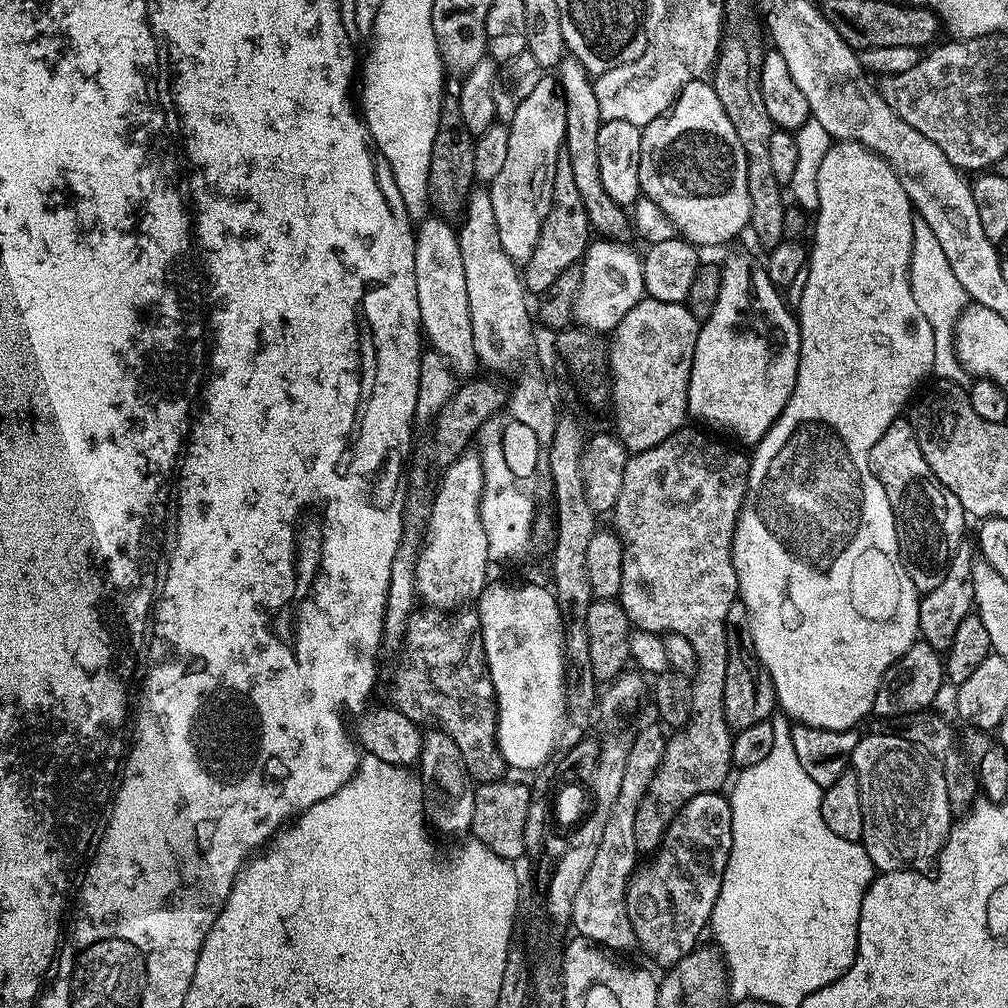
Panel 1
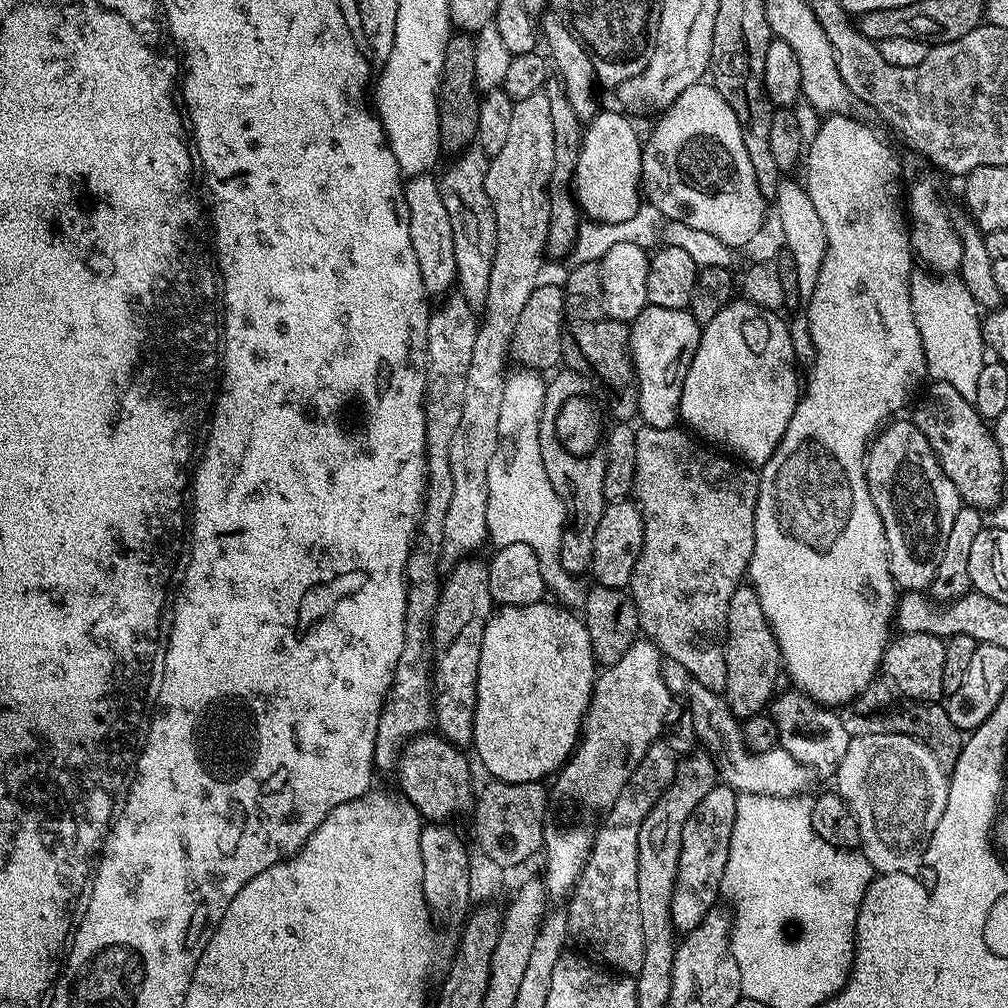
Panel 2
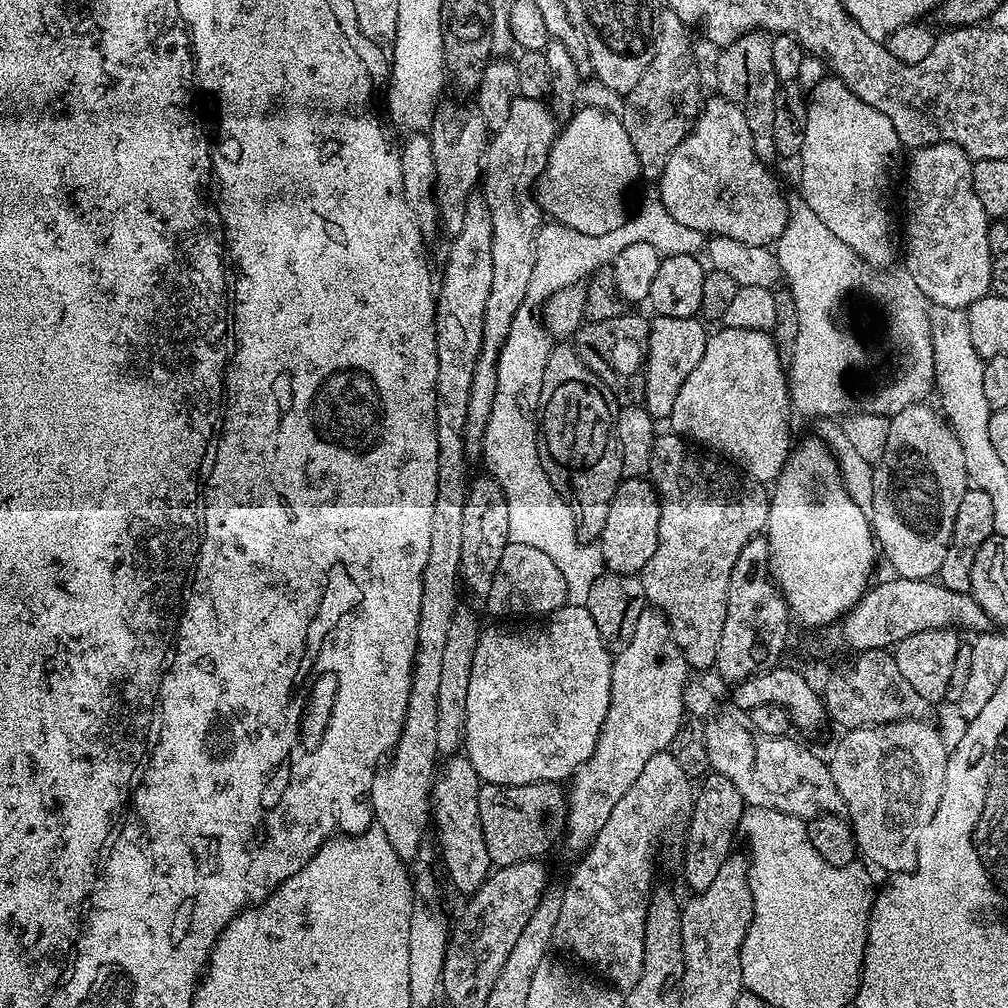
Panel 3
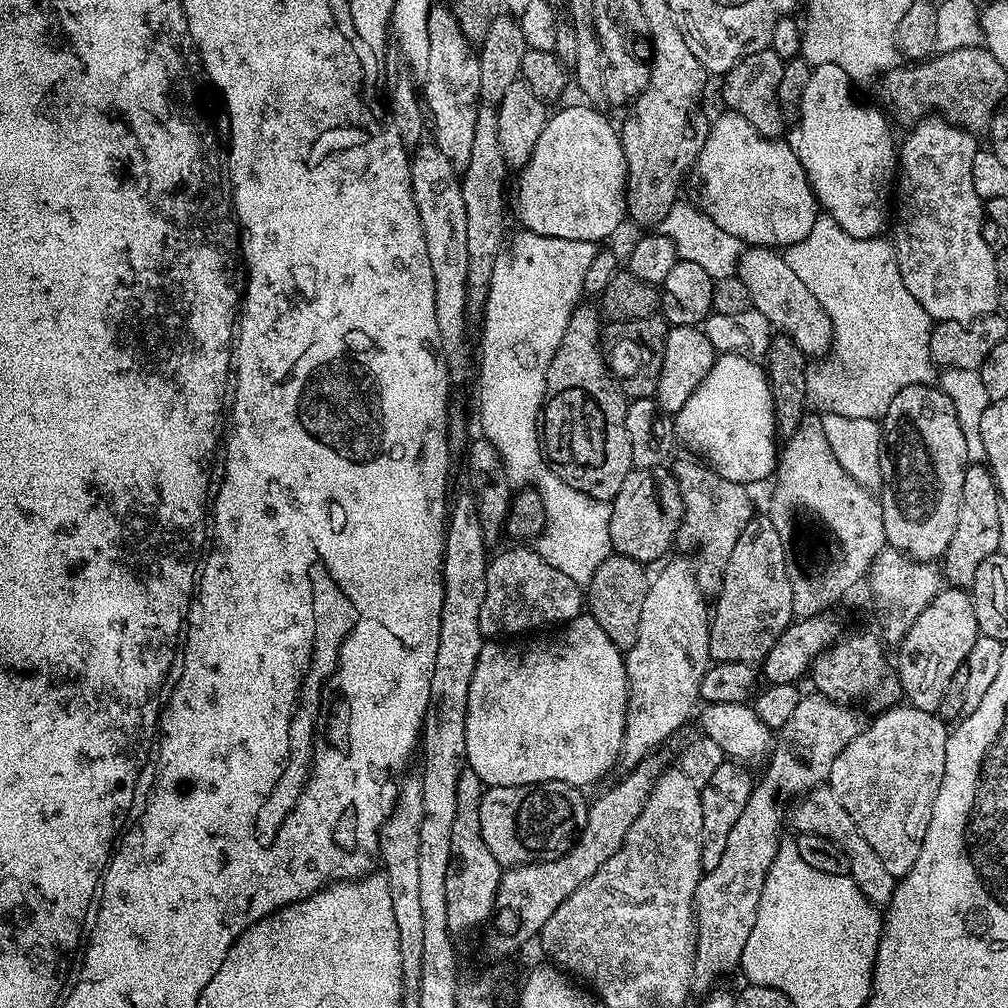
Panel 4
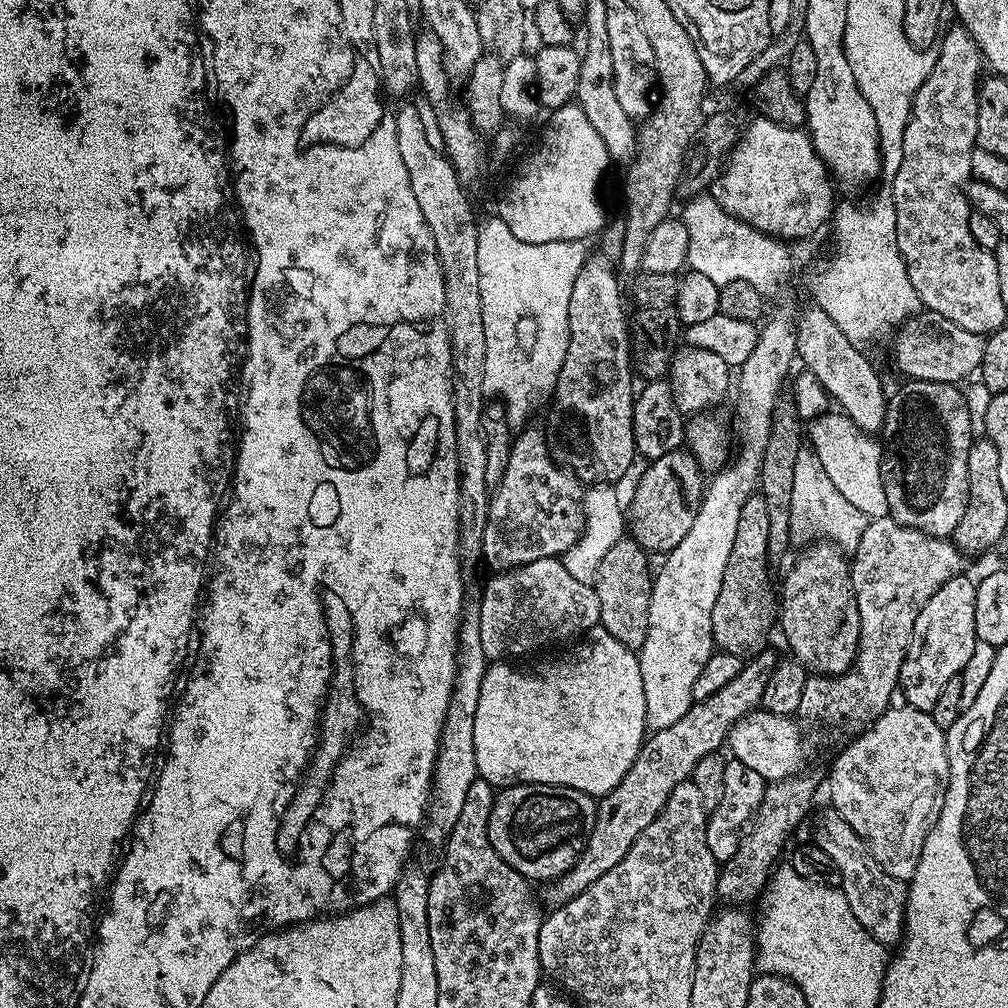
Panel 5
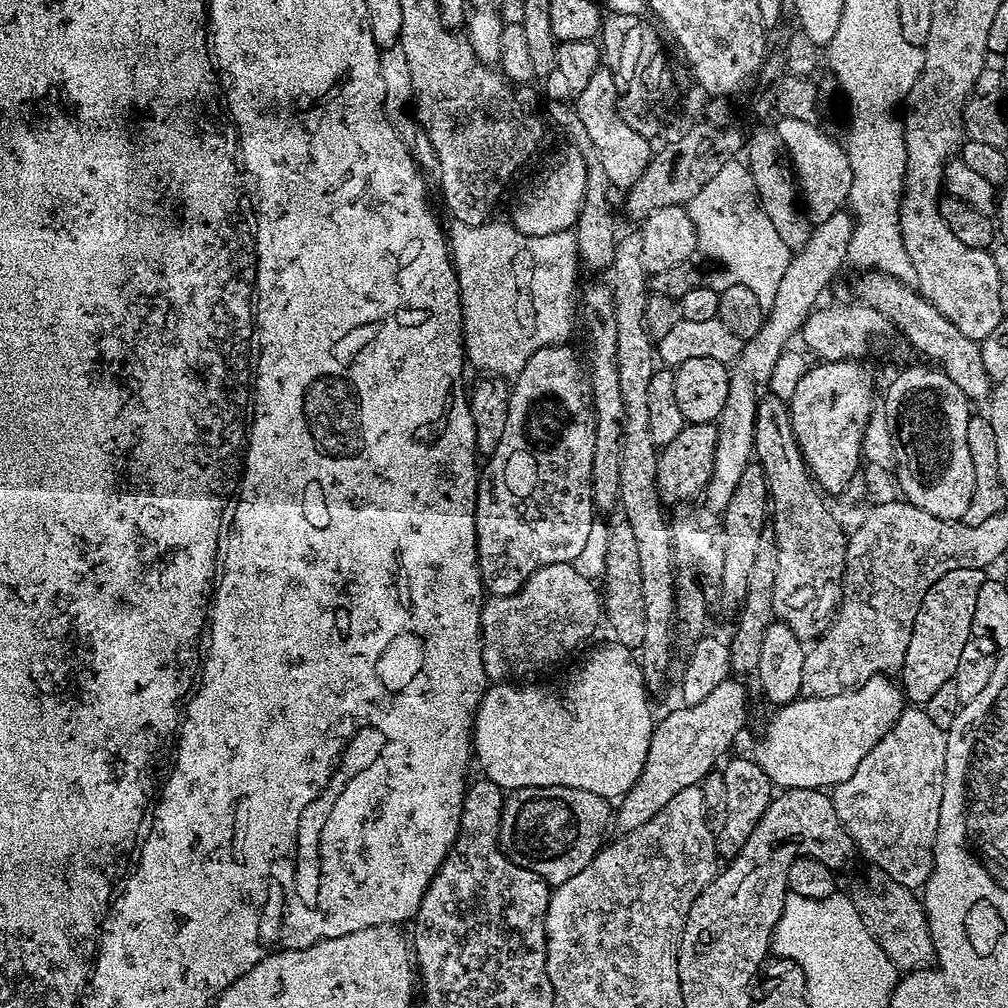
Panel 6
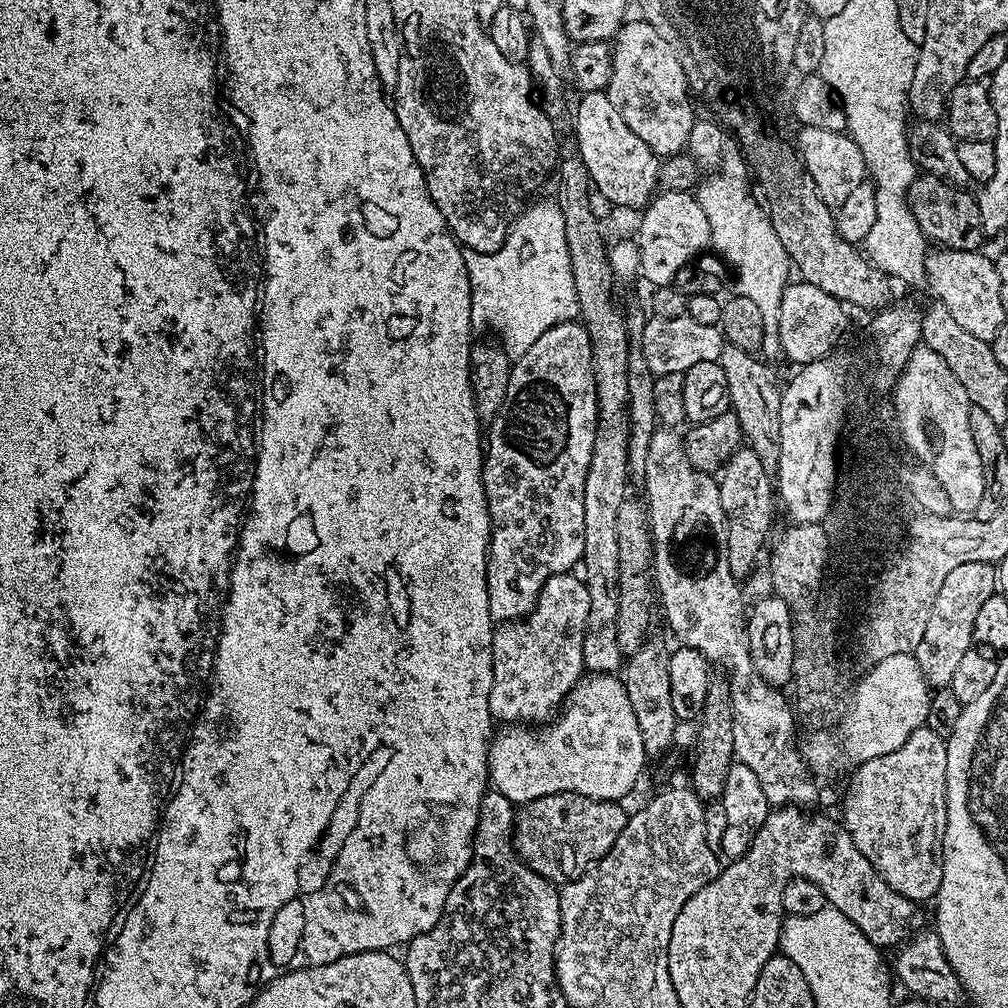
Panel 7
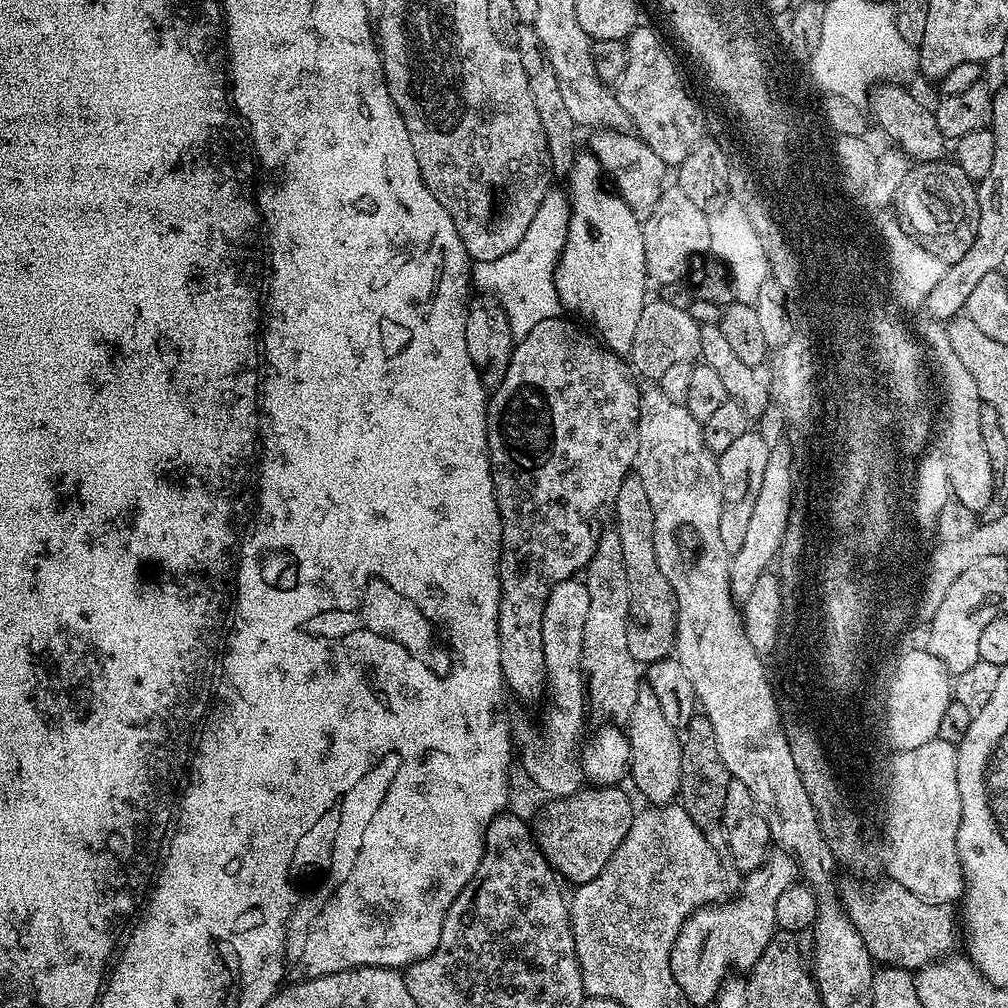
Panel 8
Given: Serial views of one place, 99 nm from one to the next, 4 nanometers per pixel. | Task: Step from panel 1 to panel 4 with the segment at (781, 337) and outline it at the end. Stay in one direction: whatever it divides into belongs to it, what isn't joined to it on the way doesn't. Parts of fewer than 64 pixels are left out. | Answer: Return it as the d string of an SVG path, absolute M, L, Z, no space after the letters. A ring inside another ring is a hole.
M739 352L717 355L710 374L686 398L686 406L674 413L675 439L692 451L689 453L707 461L719 476L745 486L767 476L768 480L777 469L778 459L774 398L767 371L756 364L755 359Z

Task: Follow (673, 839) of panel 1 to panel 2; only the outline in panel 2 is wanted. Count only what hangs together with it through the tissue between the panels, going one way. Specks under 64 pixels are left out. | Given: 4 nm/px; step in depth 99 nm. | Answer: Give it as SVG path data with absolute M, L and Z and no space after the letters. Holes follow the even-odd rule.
M723 782L717 783L716 788L710 790L710 794L702 798L702 802L698 802L696 813L688 819L686 826L682 826L682 854L678 862L678 874L674 882L674 898L672 899L672 924L677 933L683 934L694 930L694 926L698 926L698 922L702 922L704 915L717 903L716 895L718 897L721 895L726 858L730 854L730 838L736 817L737 795L736 789L728 787Z

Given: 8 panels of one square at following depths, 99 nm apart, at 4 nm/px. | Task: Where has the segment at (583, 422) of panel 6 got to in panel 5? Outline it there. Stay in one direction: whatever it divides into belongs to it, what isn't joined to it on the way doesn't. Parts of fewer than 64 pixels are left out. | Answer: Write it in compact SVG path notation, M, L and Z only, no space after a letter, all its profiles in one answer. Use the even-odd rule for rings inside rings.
M525 427L524 433L517 435L512 442L512 449L510 450L510 458L506 462L506 470L502 474L502 478L495 481L494 487L490 492L490 499L488 502L488 517L484 523L484 529L482 530L482 560L486 565L489 564L492 567L493 573L508 572L511 568L517 568L518 566L526 566L526 562L538 562L542 558L560 558L564 553L568 552L570 546L574 546L574 542L580 540L580 534L584 531L585 519L584 519L584 505L582 503L586 492L580 483L580 479L576 476L575 472L569 470L567 467L558 465L552 461L552 456L548 453L548 444L544 441L544 436L536 428Z

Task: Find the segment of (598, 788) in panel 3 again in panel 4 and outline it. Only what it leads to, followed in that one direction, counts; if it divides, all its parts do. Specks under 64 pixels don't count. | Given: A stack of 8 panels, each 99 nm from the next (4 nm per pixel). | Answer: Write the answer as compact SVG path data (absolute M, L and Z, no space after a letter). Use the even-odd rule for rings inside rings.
M671 560L657 576L651 577L642 602L638 642L627 649L624 661L628 675L628 713L620 754L628 766L635 766L653 755L659 744L666 743L691 716L693 719L702 678L710 667L709 601L707 604L700 593L702 585L693 561L691 564L688 560Z

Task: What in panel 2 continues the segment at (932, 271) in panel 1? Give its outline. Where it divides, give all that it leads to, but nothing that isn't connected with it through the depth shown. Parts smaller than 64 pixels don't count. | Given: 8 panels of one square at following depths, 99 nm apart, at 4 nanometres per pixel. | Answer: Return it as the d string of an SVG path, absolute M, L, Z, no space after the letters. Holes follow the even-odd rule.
M917 275L912 281L912 289L910 290L912 308L916 312L918 330L922 334L922 346L928 363L928 376L933 381L941 380L954 386L954 390L958 390L958 394L962 394L962 398L975 401L978 394L978 374L982 374L982 366L986 363L982 309L970 294L968 287L963 284L963 281L957 280L955 275L931 275Z

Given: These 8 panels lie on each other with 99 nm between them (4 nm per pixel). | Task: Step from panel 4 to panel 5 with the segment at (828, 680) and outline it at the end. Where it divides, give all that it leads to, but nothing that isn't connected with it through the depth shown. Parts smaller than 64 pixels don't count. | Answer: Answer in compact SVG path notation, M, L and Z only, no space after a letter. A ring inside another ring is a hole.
M812 542L803 549L804 553L797 558L792 564L792 569L784 576L784 585L778 588L778 628L784 631L784 640L788 643L791 655L809 673L818 676L841 676L844 672L852 667L852 663L856 660L856 644L860 641L860 619L858 618L858 602L854 594L854 586L852 585L852 569L849 561L846 559L845 553L835 544L829 542Z

